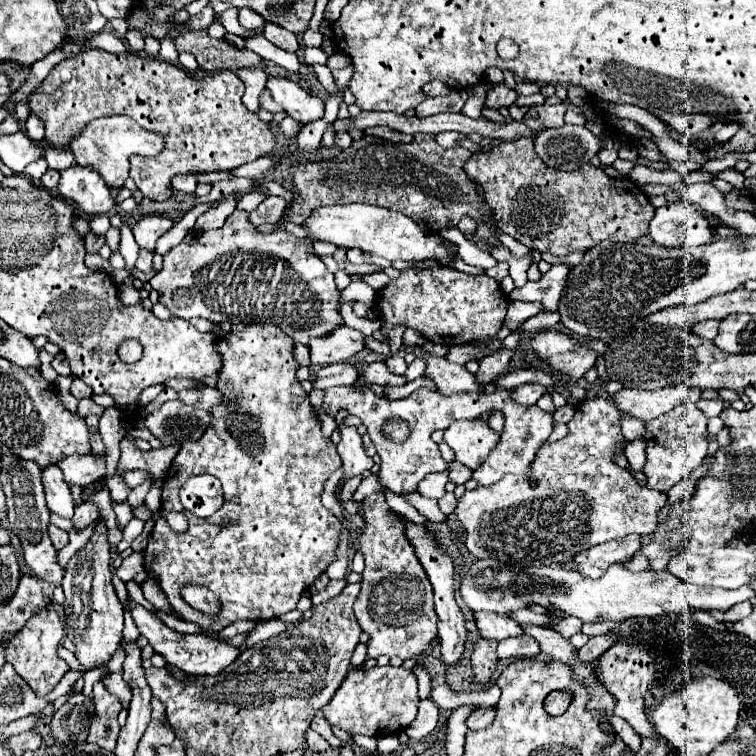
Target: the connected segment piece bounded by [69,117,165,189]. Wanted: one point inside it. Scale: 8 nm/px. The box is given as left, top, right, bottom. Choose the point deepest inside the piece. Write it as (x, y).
(106, 144)

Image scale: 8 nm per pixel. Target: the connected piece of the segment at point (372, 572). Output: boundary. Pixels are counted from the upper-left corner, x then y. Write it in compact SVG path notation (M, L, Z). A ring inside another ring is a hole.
M383 491L361 501L361 517L363 531L357 547L365 559L365 571L361 575L361 593L353 603L353 613L361 629L369 635L367 657L417 657L437 637L437 613L433 609L433 589L427 573L411 541L407 541L405 519L387 505Z

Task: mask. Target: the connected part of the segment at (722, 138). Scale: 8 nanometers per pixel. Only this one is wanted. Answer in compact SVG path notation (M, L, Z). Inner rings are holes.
M729 123L729 125L723 125L723 129L719 129L717 131L717 135L715 135L715 139L723 145L723 143L727 143L735 133L739 131L739 125L737 123Z

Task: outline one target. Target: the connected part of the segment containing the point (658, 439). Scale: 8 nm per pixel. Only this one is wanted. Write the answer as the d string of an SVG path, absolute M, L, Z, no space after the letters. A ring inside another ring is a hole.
M689 399L681 401L671 413L665 413L663 417L645 423L645 443L647 443L647 463L643 467L643 473L649 479L649 487L657 491L669 491L673 485L683 481L695 467L701 465L705 453L707 453L707 441L703 437L707 429L707 417L691 403Z

